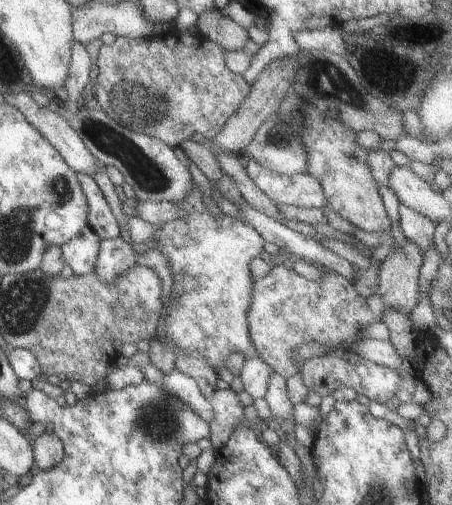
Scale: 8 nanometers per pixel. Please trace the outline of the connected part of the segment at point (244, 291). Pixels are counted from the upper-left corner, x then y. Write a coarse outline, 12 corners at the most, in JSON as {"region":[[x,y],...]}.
{"region":[[194,182],[147,239],[168,259],[165,338],[146,355],[258,357],[246,325],[257,231],[213,217]]}

